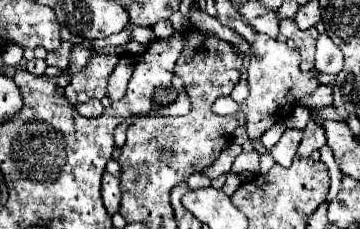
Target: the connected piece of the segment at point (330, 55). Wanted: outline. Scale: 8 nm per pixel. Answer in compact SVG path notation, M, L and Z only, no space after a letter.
M320 35L316 41L316 71L320 73L340 73L344 65L342 51L328 35Z

